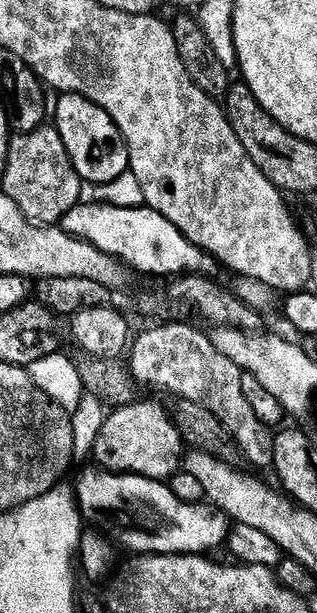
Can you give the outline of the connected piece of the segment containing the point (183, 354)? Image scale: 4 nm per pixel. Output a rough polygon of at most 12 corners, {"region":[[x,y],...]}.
{"region":[[191,323],[138,334],[141,387],[211,410],[241,457],[271,467],[273,429],[243,369]]}

